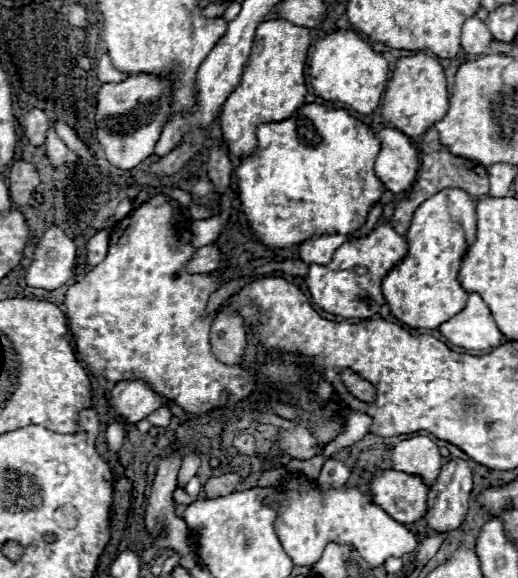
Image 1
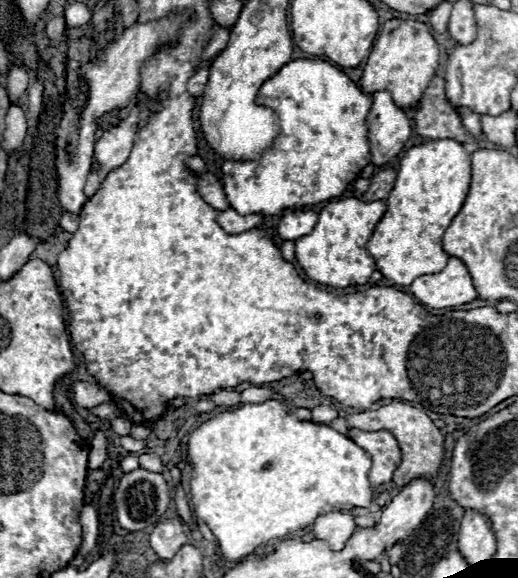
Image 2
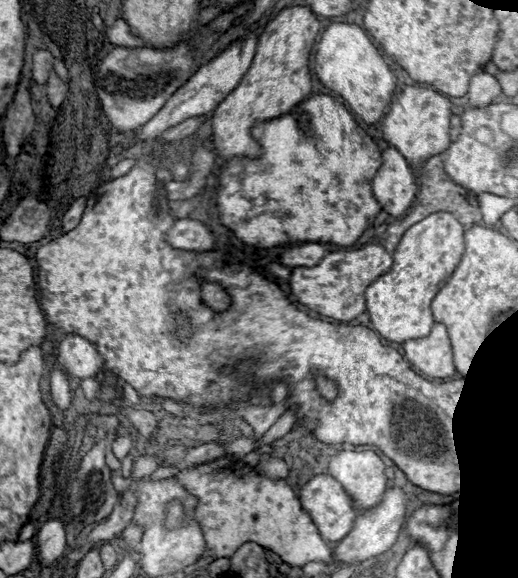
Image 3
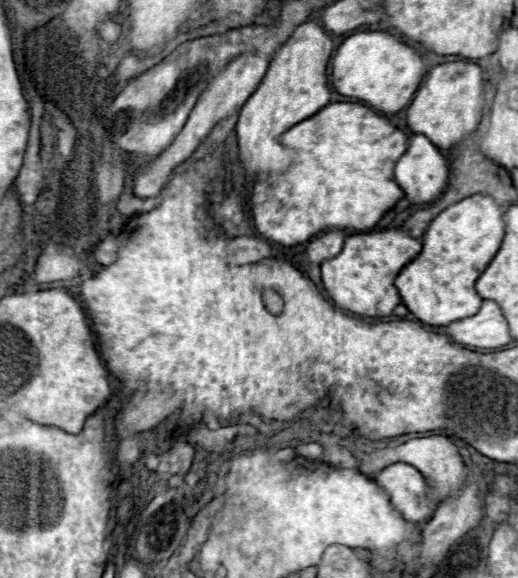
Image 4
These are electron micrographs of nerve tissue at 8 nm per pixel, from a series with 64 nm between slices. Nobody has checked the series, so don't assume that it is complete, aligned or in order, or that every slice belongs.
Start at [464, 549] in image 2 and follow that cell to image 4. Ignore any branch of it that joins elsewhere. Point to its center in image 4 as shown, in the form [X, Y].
[508, 556]

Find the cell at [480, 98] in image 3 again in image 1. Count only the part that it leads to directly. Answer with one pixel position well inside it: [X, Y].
[475, 36]

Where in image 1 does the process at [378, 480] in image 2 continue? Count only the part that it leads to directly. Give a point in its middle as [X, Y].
[403, 495]

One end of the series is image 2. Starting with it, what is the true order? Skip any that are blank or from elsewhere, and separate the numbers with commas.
2, 4, 3, 1

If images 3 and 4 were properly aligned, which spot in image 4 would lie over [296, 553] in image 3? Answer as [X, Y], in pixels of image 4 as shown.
[385, 542]

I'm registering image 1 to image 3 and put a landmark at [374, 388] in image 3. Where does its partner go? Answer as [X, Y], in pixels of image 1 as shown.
[412, 381]

